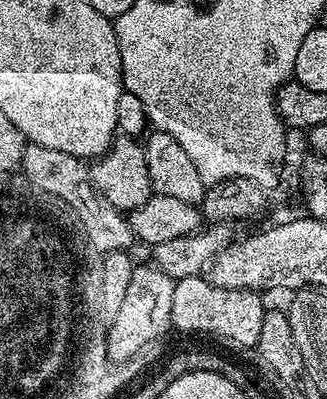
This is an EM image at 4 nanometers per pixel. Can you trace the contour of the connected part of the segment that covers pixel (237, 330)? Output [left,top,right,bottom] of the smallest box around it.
[172,276,266,350]

